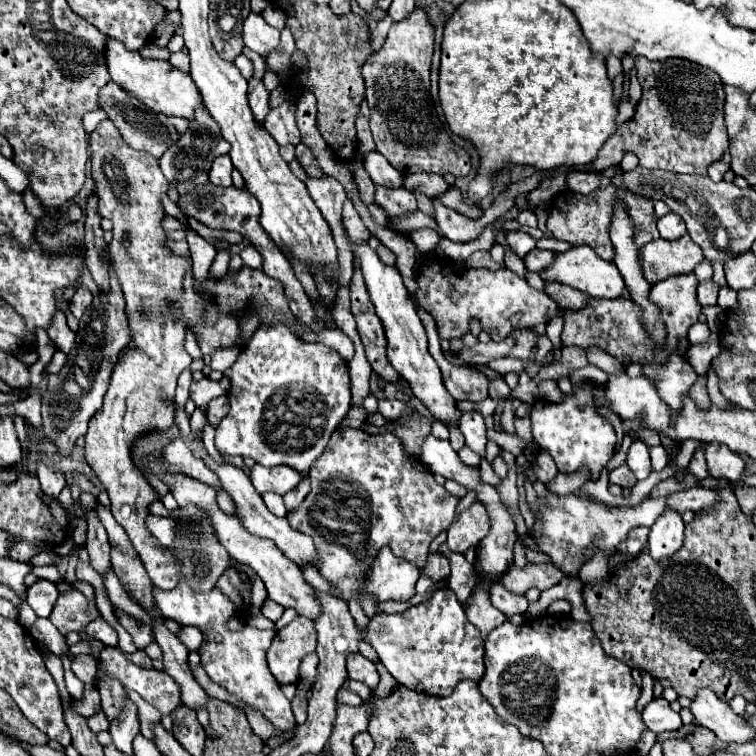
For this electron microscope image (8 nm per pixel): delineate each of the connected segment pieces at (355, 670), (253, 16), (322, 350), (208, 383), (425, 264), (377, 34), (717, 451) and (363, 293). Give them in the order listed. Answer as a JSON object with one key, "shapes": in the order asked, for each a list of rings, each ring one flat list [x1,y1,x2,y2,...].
{"shapes":[[[360,653,348,655,348,677,366,683,370,689,376,689,376,685,380,681,374,663,368,661,366,657,362,657]],[[250,13,244,19,244,45,252,49,254,53,266,57,270,51,274,51,280,43,280,31,270,27,260,13]],[[282,323,258,329,224,375,230,379,230,411,216,427,216,449,228,455,252,457,264,467,290,465,298,473,306,475,310,465,326,449,332,431,350,409,350,377,346,361,322,343,296,339,296,335,292,335]],[[208,377,200,379,200,381,194,381,192,387,190,387,190,399,198,405,198,407,206,407,208,401,220,397,222,393,226,393,224,385,220,381,212,381]],[[426,255,418,259,416,283,418,283,418,289,414,293,416,303,434,317,438,337,446,341,454,337,460,339,462,335,470,333,472,319,480,321,482,329,490,333,492,341,500,341,510,335,512,331,510,319,516,313,522,315,520,327,536,327,540,323,546,323,548,317,554,317,558,313,556,301,552,301,546,293,532,289,524,279,520,279,506,267,498,271,490,269,456,271,444,259,432,259,432,255]],[[388,15,376,23,376,27,374,27,374,31,372,31,372,45,374,45,376,51,378,51,378,47,384,43,384,39,386,39,388,29,390,29,392,23,394,23,394,21,392,21]],[[708,443,704,447,704,455,706,455,708,473,716,479,736,481,744,471,744,461,720,443]],[[354,257,354,275,350,281,350,297,352,297,352,315,358,325,360,339,366,349,366,357,372,365,372,369,386,381,398,381,398,373,390,365,386,357,386,335,384,327,380,323,380,317,376,315,372,301,368,299,368,291,364,287,364,279,360,275,360,267,356,267]]]}

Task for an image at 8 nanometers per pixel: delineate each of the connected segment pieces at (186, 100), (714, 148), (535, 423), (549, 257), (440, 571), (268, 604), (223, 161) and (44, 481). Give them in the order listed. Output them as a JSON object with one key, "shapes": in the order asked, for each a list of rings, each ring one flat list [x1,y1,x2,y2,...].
{"shapes":[[[108,39,108,47,104,47,104,51,106,51,104,57,108,63,110,79,116,81,116,85,120,85,124,91,134,95,136,99,140,99,144,105,148,105,156,113,192,119,194,107,202,99,200,99,200,91,196,89,190,75,178,71,168,61,144,59,144,57,140,57,138,51,128,51,122,43,116,43,114,39]],[[638,57,636,69,638,69,638,81,642,85,642,99,638,101,634,117,616,129,616,135,612,135,612,139,604,143,604,147,600,149,600,155,596,157,596,161,592,161,592,165,574,167,574,169,576,171,604,171,606,167,618,167,624,153,632,151,640,159,640,165,648,169,664,169,674,173,692,171,690,175,706,175,706,167,714,161,720,161,720,157,728,151,728,135,726,135,724,111,722,111,724,85,720,77,714,71,684,59,648,61]],[[584,379,584,387,574,387,576,391,572,395,564,395,562,401,556,405,552,401,538,399,532,405,530,421,532,421,532,437,540,451,546,451,560,473,576,473,584,467,588,469,588,479,596,481,606,467,606,463,612,459,616,449,616,431,614,427,598,413,594,405,592,395,592,379]],[[532,249,528,253,528,257,524,257,524,265,528,271,542,271,546,269,552,261,554,261,554,255,552,251,542,251,542,249]],[[440,551,436,553,430,553,428,555,428,561,426,565,422,567,422,573,426,577,430,577,432,581,440,581,440,579,446,579,450,575,450,563,446,559,446,555,442,555]],[[267,598,261,607,262,614,272,622,276,622,283,614,284,608,275,601]],[[220,155,214,159,212,167,210,167,210,181,214,185,222,185,222,187,230,187,232,185,232,161,230,161,230,155]],[[38,461,38,479,40,479,40,487,42,491,48,495,48,497,58,497,60,491,64,489,66,485,66,479,64,479,64,473,60,471,52,471,48,465,44,465,42,461]]]}

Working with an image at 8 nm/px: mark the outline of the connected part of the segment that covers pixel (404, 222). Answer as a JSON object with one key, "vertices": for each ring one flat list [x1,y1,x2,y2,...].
{"vertices":[[420,210,416,211,412,215,401,218,388,217,388,227,400,233,428,227,435,230,436,233,440,233,440,237,444,237,444,235,442,235,442,231,438,229,438,225,436,224,434,218,425,215]]}

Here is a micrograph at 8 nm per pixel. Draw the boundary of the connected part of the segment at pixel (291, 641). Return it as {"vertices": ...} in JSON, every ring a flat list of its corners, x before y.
{"vertices":[[294,617,280,629,268,649,268,667,280,683,296,683,304,655,316,649,316,629,306,617]]}

